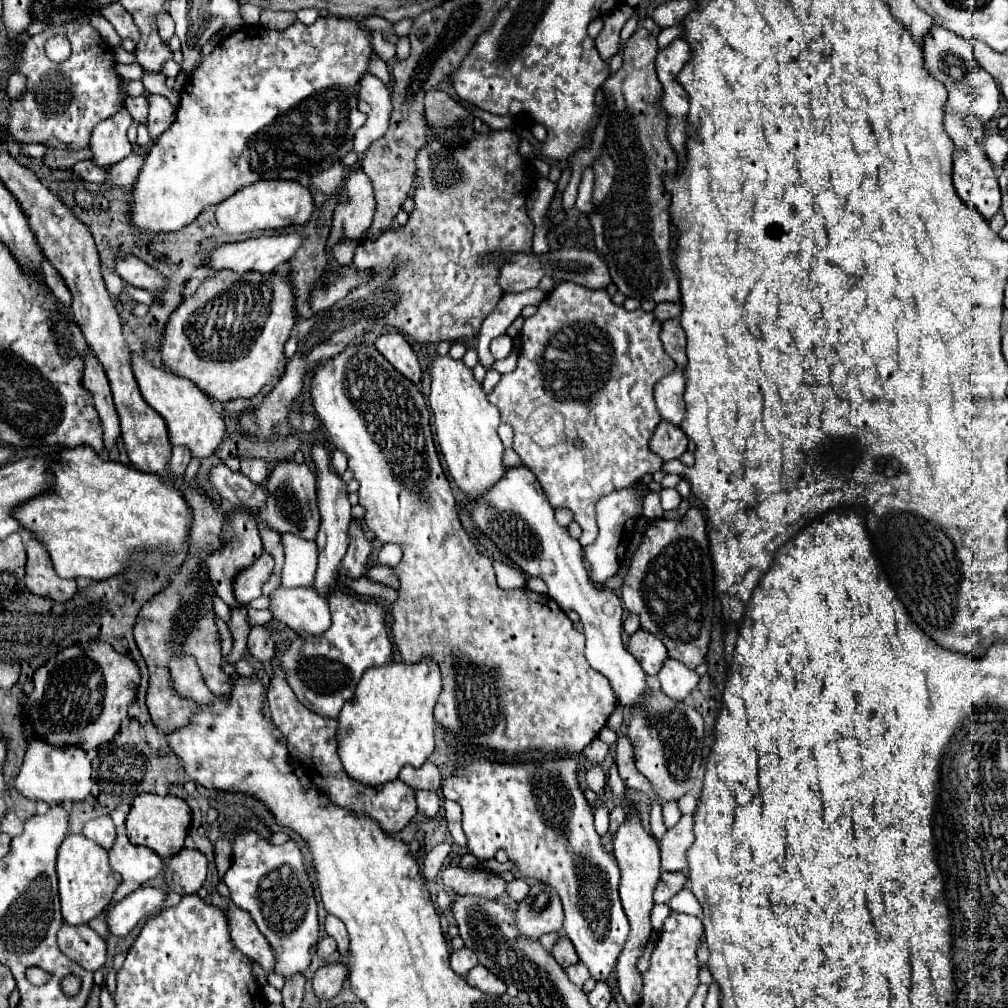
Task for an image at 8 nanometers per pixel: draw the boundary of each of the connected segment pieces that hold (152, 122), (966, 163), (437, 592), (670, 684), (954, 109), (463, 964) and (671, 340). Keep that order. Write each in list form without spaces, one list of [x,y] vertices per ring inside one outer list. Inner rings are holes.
[[[152,95],[148,99],[150,103],[150,115],[148,115],[148,133],[152,139],[158,139],[172,123],[176,109],[168,103],[166,97],[162,95]]]
[[[980,143],[974,149],[956,149],[952,183],[956,193],[986,221],[992,221],[1000,211],[1000,189],[994,177],[994,165],[986,159]]]
[[[352,343],[348,345],[340,355],[320,363],[314,369],[314,379],[310,385],[310,397],[312,397],[312,405],[318,413],[318,417],[324,421],[328,435],[332,437],[336,449],[344,451],[348,455],[348,469],[354,473],[354,479],[360,483],[358,495],[360,495],[360,505],[366,507],[366,527],[380,539],[380,541],[390,541],[402,547],[404,557],[402,561],[396,565],[396,573],[400,579],[400,597],[396,603],[392,603],[392,639],[396,649],[400,651],[402,659],[406,663],[418,663],[424,659],[430,659],[434,663],[438,663],[440,671],[442,671],[442,693],[438,697],[438,703],[434,707],[434,717],[436,721],[448,731],[452,733],[454,739],[466,743],[466,745],[482,745],[482,747],[490,747],[502,753],[518,753],[518,751],[534,751],[534,749],[548,749],[548,751],[558,751],[562,755],[578,755],[598,733],[600,729],[606,725],[608,717],[612,715],[614,707],[616,707],[616,699],[614,693],[610,691],[610,683],[606,683],[606,679],[594,671],[584,657],[584,635],[580,631],[574,629],[572,621],[566,617],[566,613],[558,607],[558,603],[554,603],[554,599],[550,599],[548,595],[540,595],[534,593],[530,589],[516,589],[516,591],[504,591],[496,585],[496,577],[494,577],[494,567],[492,561],[484,555],[478,553],[478,549],[472,545],[470,537],[466,535],[466,531],[462,529],[460,521],[458,521],[458,513],[456,513],[456,505],[454,505],[454,497],[448,485],[448,479],[444,475],[444,469],[440,465],[434,441],[432,441],[432,433],[430,433],[430,413],[426,409],[426,401],[420,393],[420,389],[410,383],[404,375],[400,375],[382,355],[374,345],[366,345],[366,343]]]
[[[668,659],[664,663],[662,671],[658,673],[658,679],[664,695],[674,701],[684,701],[700,681],[696,671],[682,667],[682,663],[676,663],[676,659]]]
[[[936,23],[924,35],[920,45],[922,45],[922,53],[924,53],[926,71],[934,79],[938,79],[948,91],[948,101],[944,105],[944,111],[964,117],[966,123],[970,119],[978,119],[982,125],[992,121],[998,113],[998,107],[1000,107],[1000,91],[998,91],[998,85],[996,85],[994,77],[990,77],[980,67],[980,63],[974,55],[974,47],[966,39],[954,35],[952,31],[944,29]]]
[[[466,947],[460,949],[460,951],[452,951],[450,961],[452,961],[452,969],[454,969],[456,975],[460,975],[462,979],[466,979],[466,975],[470,973],[470,969],[478,965],[478,959],[476,959],[474,951],[470,951],[470,949],[466,949]]]
[[[664,323],[660,331],[660,339],[662,339],[664,351],[672,357],[676,367],[684,369],[686,367],[686,351],[684,351],[686,337],[682,335],[680,323]]]

